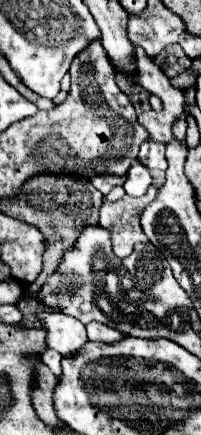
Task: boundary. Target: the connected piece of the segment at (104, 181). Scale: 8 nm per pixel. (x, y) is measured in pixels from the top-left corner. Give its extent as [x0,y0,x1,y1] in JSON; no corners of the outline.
[90,174,126,194]

